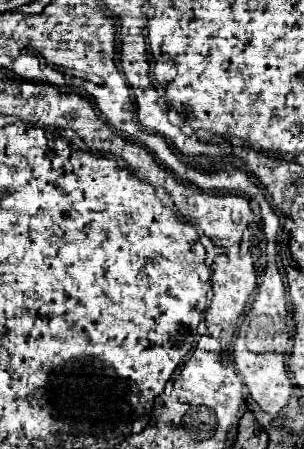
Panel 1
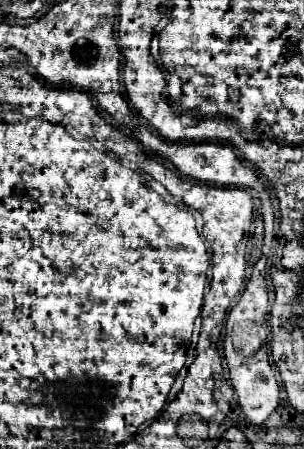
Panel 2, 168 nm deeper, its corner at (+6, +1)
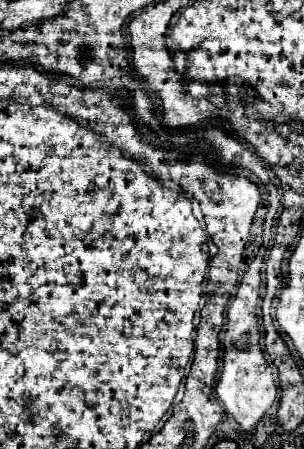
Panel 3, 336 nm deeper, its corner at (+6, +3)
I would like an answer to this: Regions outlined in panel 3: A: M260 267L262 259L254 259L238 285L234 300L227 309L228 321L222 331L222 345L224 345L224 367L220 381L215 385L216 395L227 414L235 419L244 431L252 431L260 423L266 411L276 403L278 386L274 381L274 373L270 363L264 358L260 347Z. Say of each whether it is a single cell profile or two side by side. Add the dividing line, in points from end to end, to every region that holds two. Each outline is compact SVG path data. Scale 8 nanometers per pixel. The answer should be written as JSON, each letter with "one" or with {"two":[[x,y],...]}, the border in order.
{"A":"one"}

